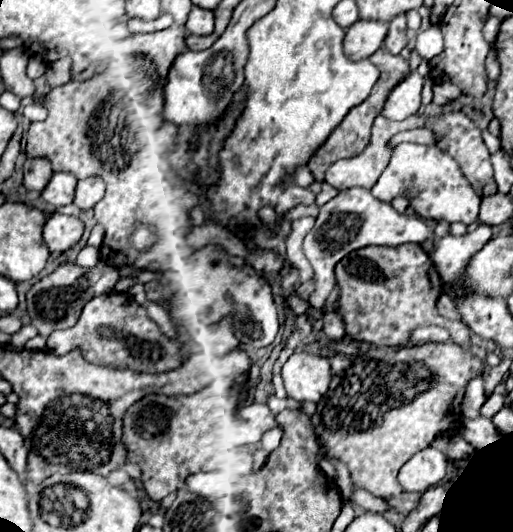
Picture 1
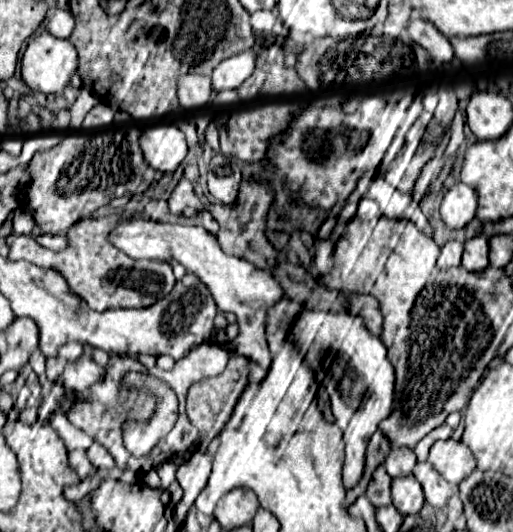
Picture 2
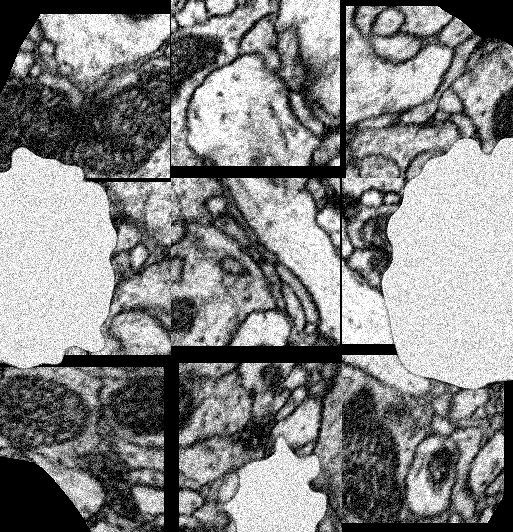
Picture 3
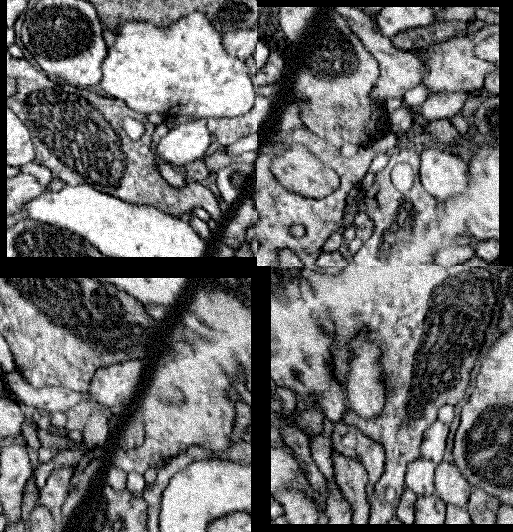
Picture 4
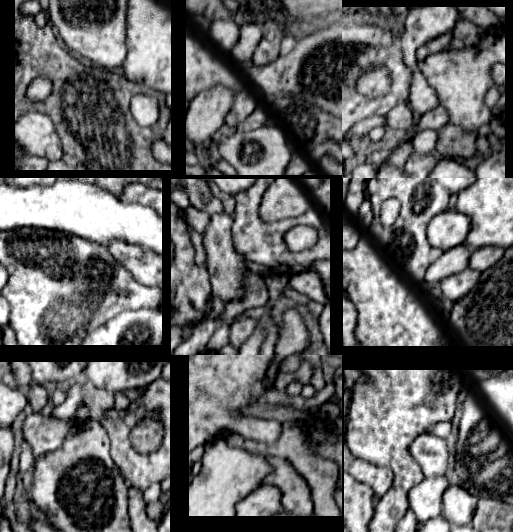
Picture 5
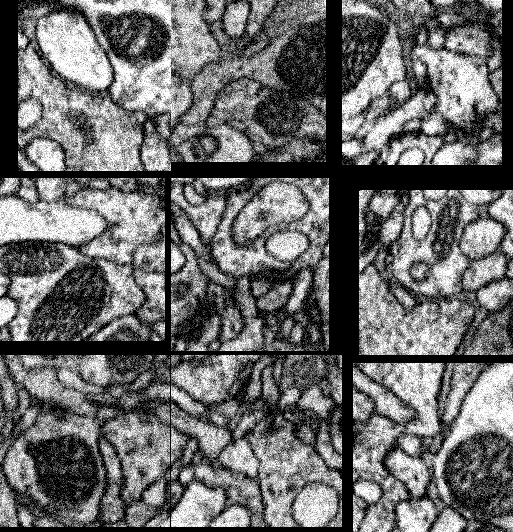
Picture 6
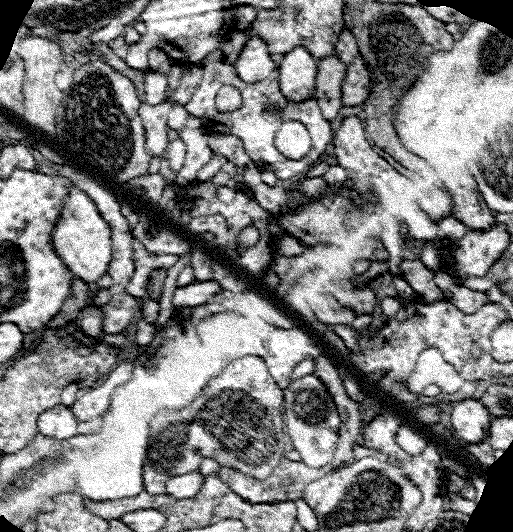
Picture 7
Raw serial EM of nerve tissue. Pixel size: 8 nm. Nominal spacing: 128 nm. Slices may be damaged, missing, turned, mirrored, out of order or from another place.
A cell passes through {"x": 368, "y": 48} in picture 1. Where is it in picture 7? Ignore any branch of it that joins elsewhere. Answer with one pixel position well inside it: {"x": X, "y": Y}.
{"x": 472, "y": 421}

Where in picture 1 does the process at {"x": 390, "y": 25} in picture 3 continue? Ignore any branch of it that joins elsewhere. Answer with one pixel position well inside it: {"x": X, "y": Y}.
{"x": 344, "y": 12}

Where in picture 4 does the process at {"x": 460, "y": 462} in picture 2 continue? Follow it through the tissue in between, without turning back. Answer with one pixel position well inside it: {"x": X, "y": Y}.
{"x": 452, "y": 487}

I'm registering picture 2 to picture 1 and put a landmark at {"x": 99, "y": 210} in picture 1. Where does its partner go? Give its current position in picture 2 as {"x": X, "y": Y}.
{"x": 427, "y": 248}

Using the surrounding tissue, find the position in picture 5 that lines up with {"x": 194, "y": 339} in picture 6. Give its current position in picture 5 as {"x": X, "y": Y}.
{"x": 203, "y": 342}

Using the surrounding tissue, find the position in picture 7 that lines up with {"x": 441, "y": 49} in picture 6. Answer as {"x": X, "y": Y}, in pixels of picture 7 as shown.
{"x": 144, "y": 16}

